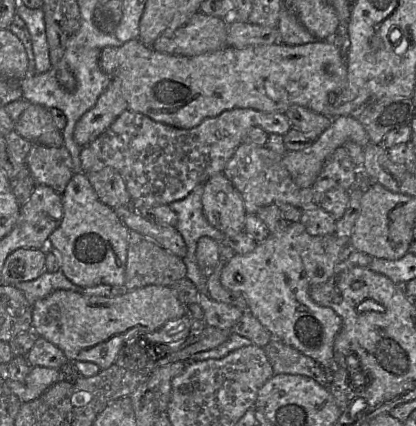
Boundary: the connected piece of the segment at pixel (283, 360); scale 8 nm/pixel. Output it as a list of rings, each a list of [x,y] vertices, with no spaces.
[[[274,339],[263,347],[274,374],[298,374],[317,380],[322,386],[329,386],[329,373],[315,360],[295,348]]]

